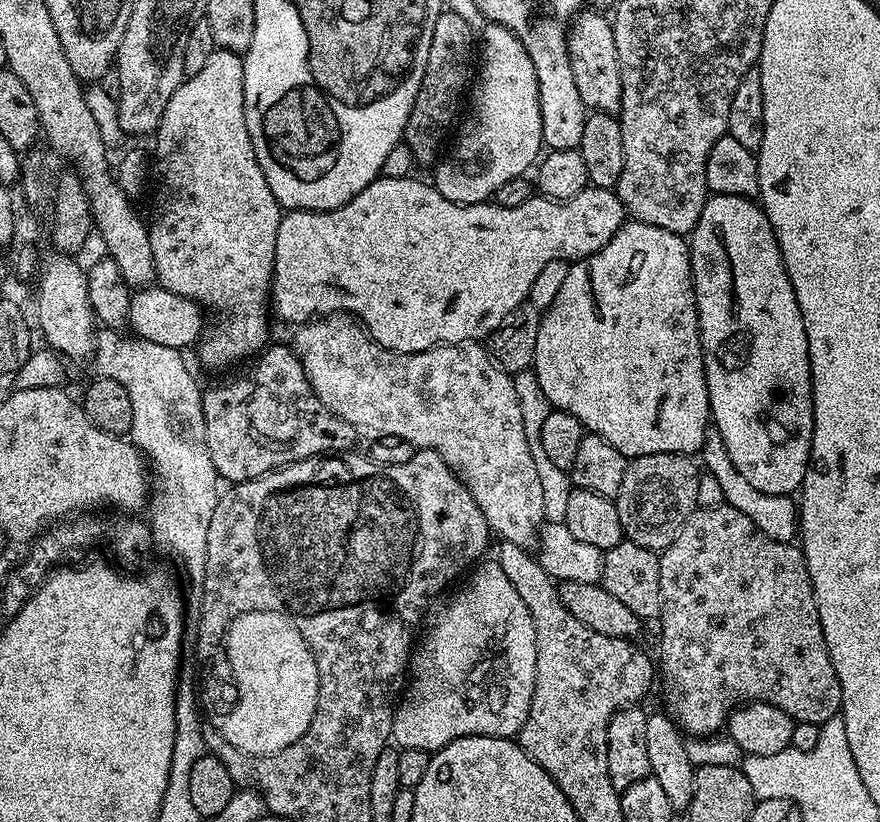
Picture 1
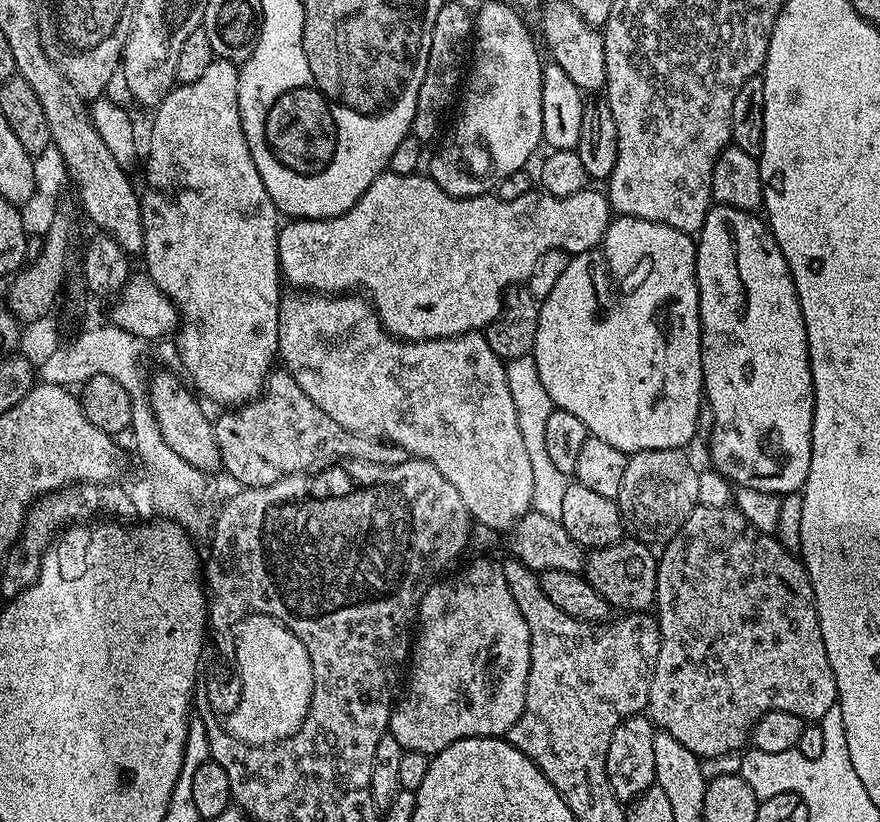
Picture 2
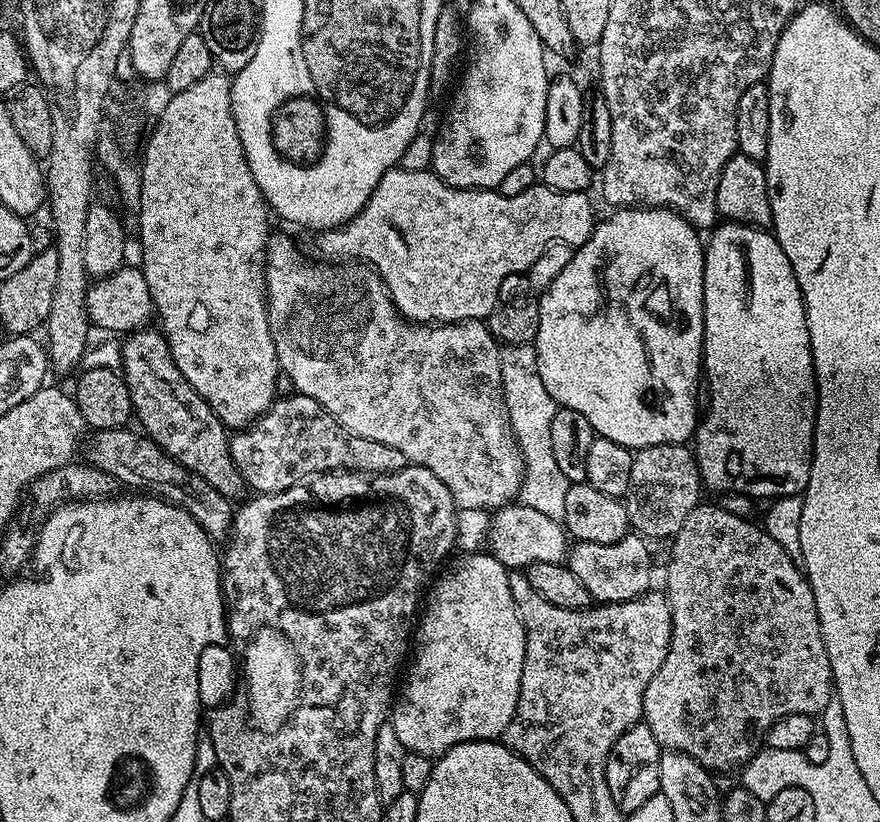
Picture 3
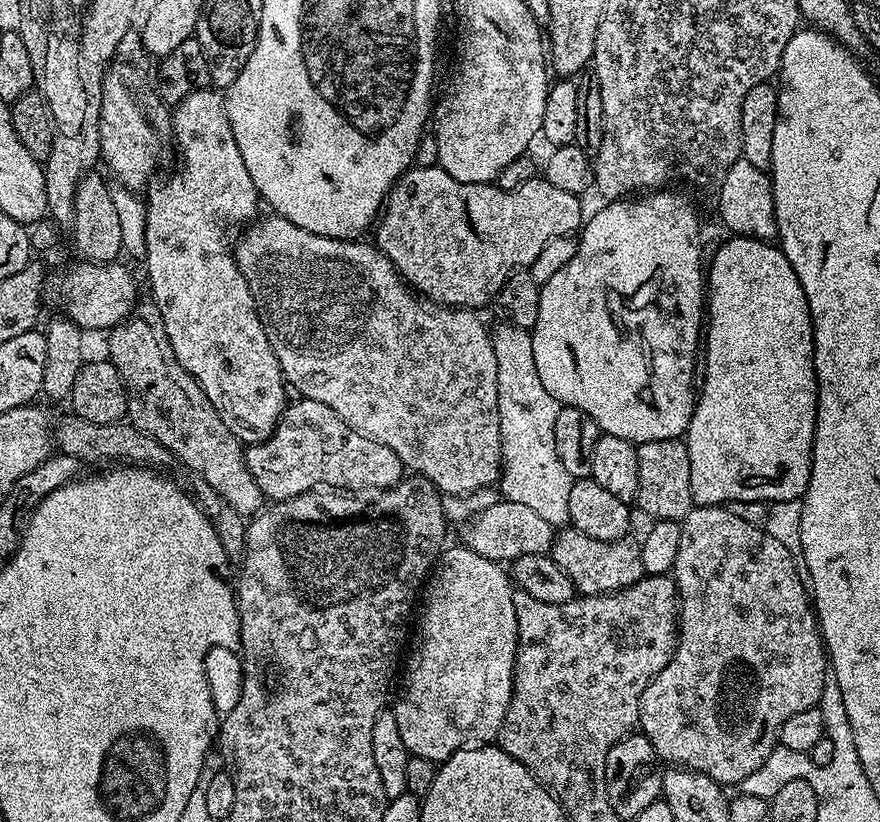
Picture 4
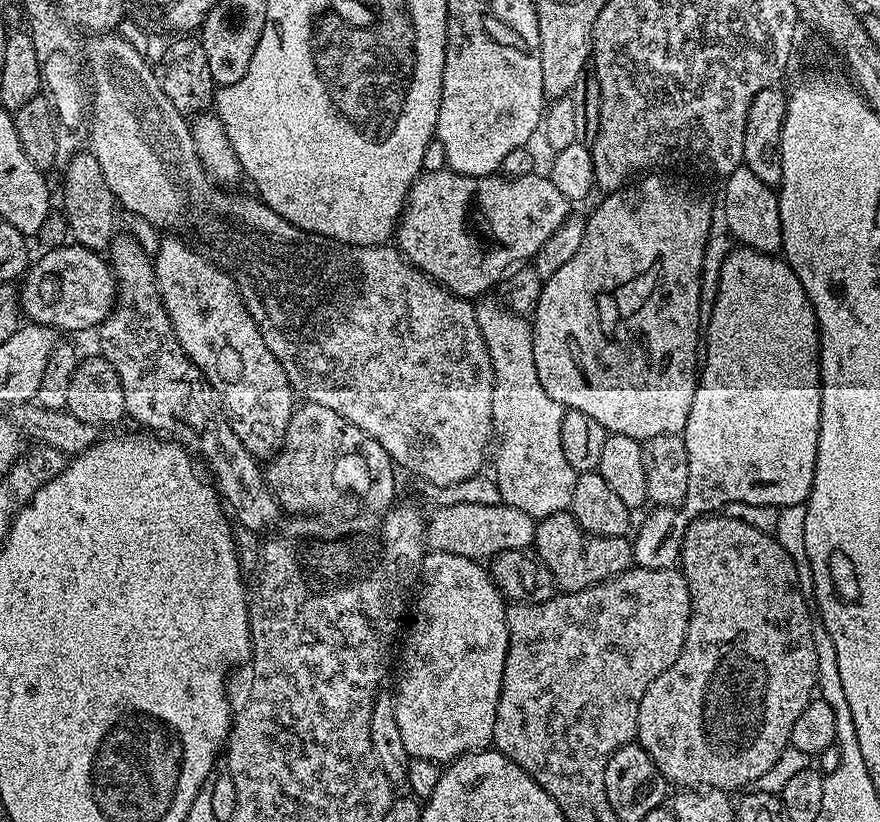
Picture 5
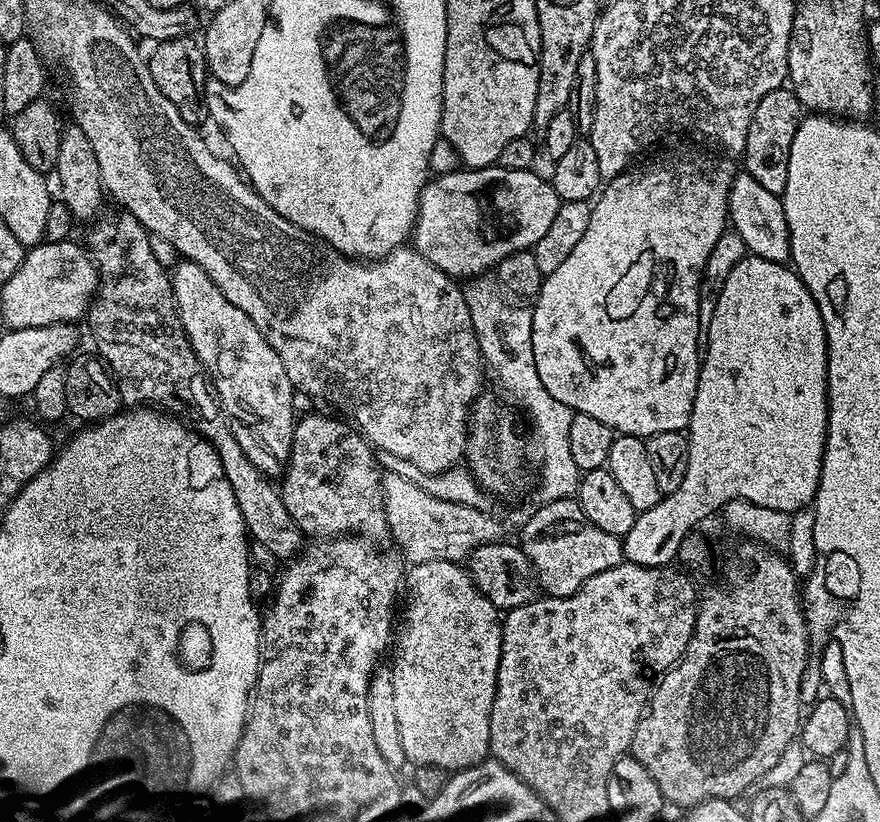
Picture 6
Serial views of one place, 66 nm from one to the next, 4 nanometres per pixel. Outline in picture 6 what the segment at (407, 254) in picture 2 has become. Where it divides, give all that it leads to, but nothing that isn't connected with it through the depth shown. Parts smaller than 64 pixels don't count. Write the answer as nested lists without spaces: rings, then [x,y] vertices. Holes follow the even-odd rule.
[[[464,168],[429,179],[420,195],[420,209],[416,215],[416,227],[410,237],[416,252],[426,258],[438,270],[453,278],[475,278],[495,269],[512,252],[526,252],[536,247],[538,238],[550,230],[554,214],[558,214],[562,201],[536,170],[510,170],[490,168]]]

